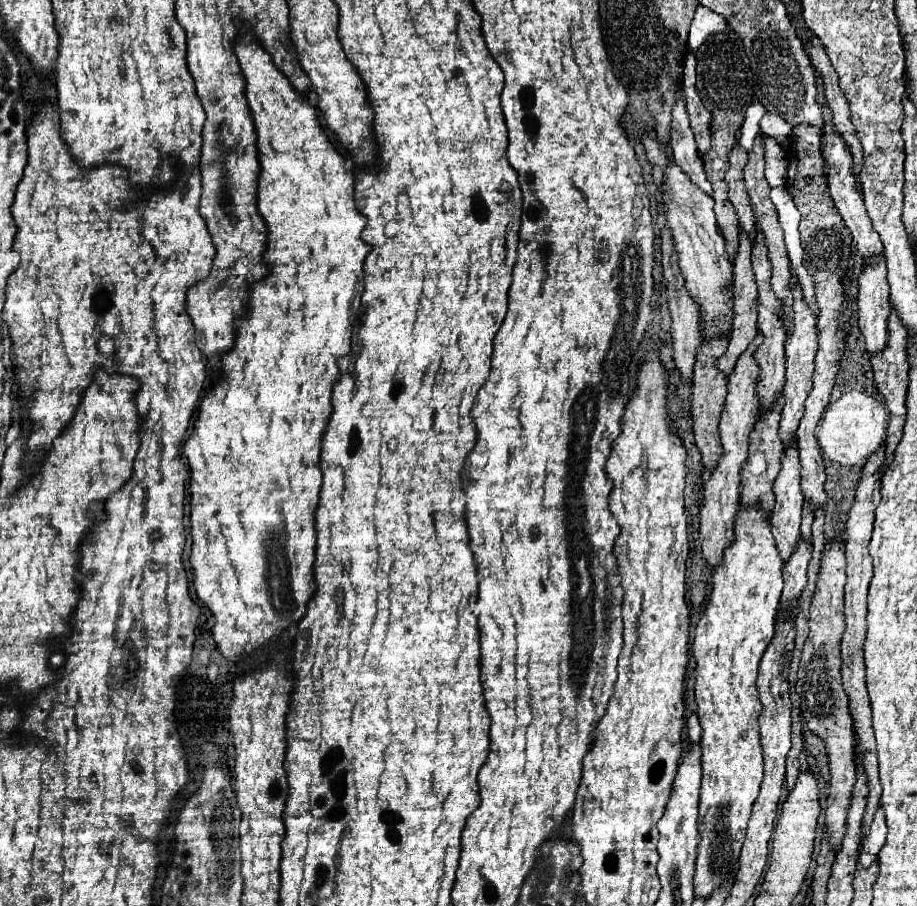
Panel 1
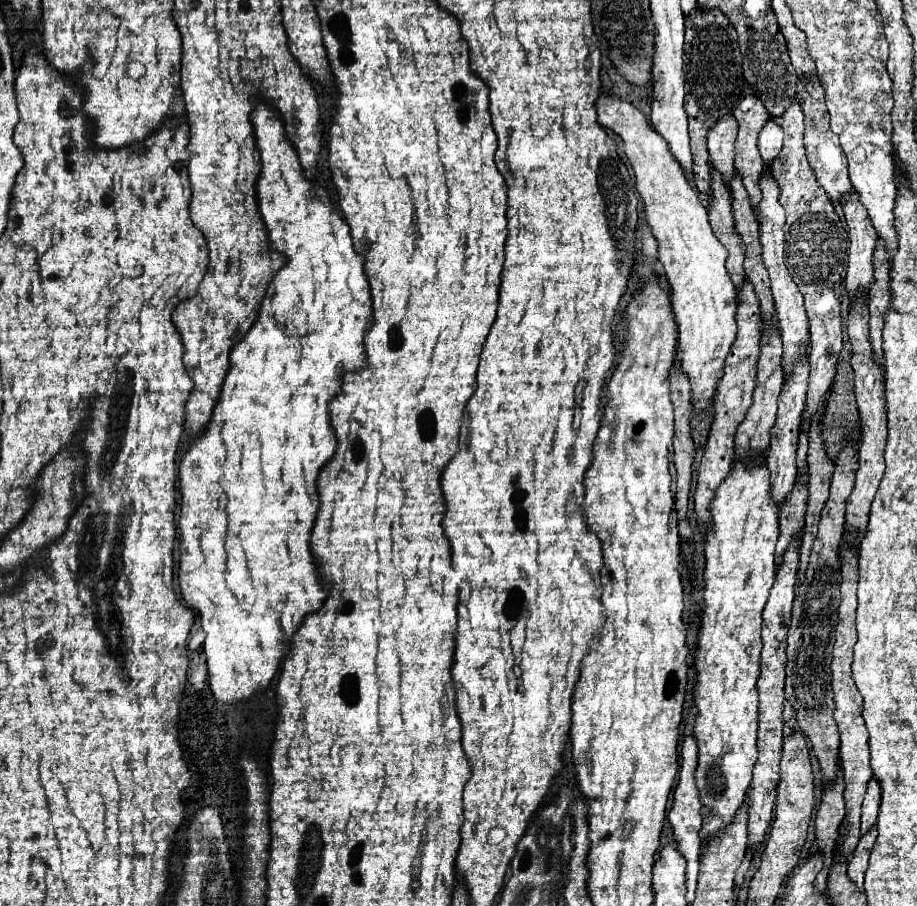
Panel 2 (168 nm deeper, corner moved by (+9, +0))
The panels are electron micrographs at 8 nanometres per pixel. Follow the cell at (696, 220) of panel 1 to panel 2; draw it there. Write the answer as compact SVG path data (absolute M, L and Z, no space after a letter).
M610 93L598 95L596 109L598 123L622 139L624 153L634 169L636 189L644 201L646 223L658 241L658 261L664 265L672 287L672 307L680 327L678 357L682 371L690 379L692 405L696 413L708 413L718 381L722 379L724 359L736 339L736 287L724 267L728 251L714 237L708 211L686 181L674 155L670 155L668 143L648 125L646 117L632 103Z

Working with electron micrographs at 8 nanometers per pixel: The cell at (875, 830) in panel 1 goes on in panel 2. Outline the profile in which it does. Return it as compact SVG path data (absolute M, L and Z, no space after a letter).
M870 779L868 783L868 791L862 803L862 825L860 825L860 833L868 833L870 827L876 823L878 819L878 807L880 807L880 785L878 779Z

